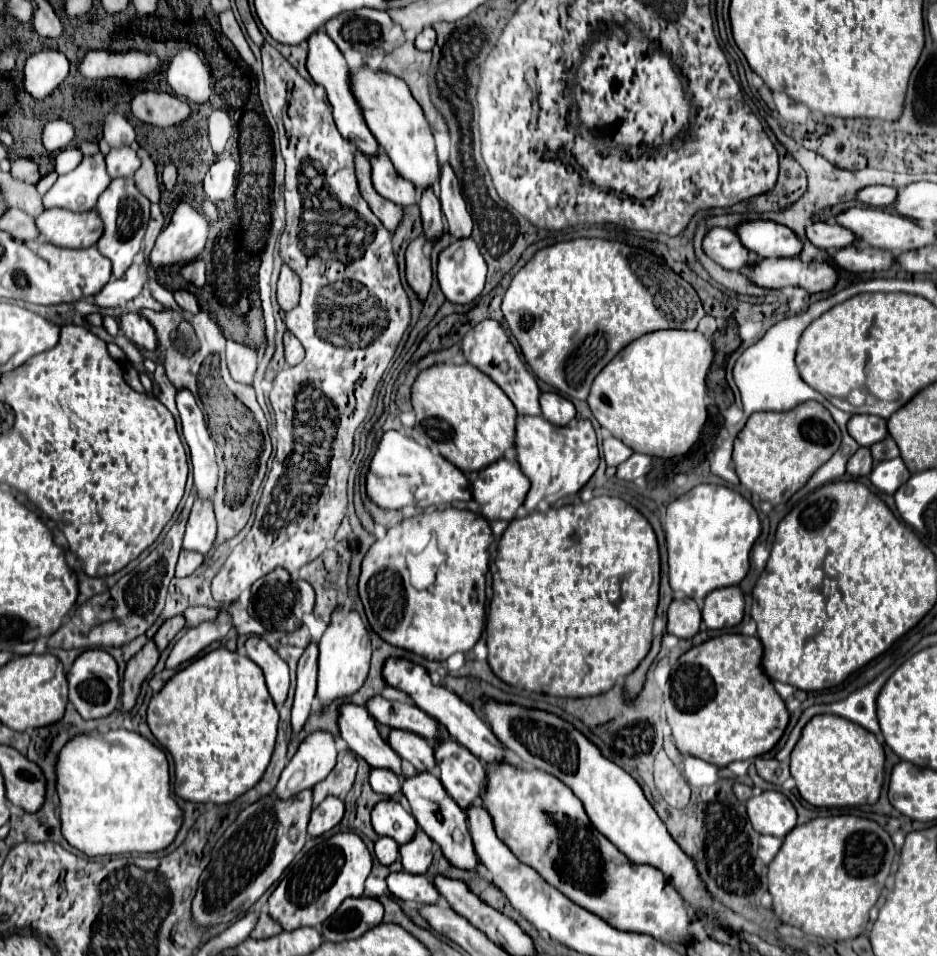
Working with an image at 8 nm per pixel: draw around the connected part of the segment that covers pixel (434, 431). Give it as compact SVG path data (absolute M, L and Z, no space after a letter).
M434 364L418 374L412 384L412 410L416 412L416 432L422 436L422 442L436 454L444 456L460 470L480 470L488 464L500 460L508 448L514 446L514 426L516 426L516 408L510 398L502 392L490 376L472 364Z

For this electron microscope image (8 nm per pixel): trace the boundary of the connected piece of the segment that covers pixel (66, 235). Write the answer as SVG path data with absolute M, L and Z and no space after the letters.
M52 208L52 210L44 210L38 218L36 218L36 228L40 232L40 238L46 240L48 244L54 246L62 246L62 248L88 248L94 246L96 240L102 234L102 220L96 214L96 210L90 212L68 212L64 208Z

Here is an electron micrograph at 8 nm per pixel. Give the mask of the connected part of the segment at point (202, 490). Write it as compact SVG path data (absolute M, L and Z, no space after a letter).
M184 388L176 394L176 406L182 420L182 432L190 448L194 486L198 490L198 496L212 498L216 490L218 466L214 460L214 440L210 438L210 432L206 428L204 414L196 404L194 394L186 392Z

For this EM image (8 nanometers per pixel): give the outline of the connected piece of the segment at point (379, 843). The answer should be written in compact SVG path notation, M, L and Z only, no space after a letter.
M378 838L374 844L374 852L376 852L376 858L380 860L380 864L384 864L384 866L390 866L392 862L398 860L398 844L390 838Z

